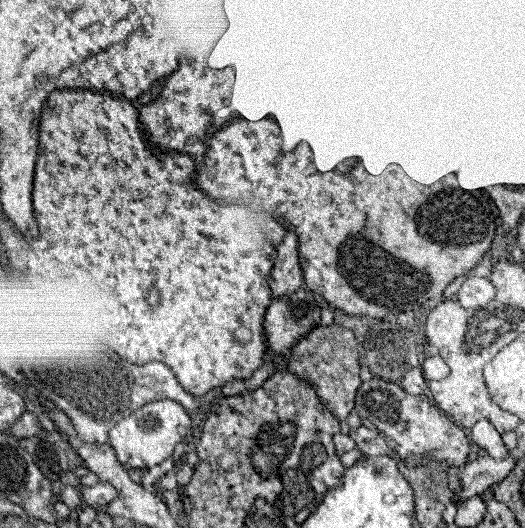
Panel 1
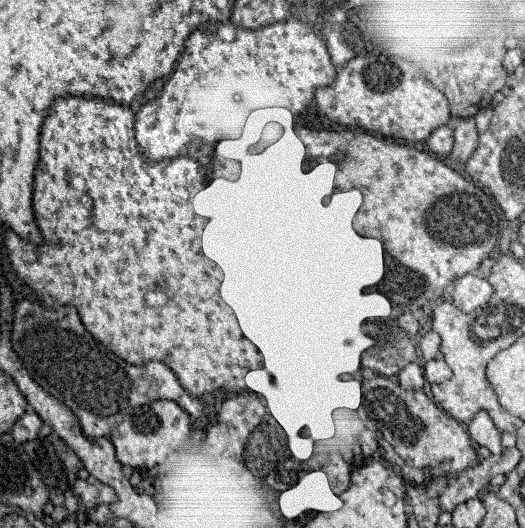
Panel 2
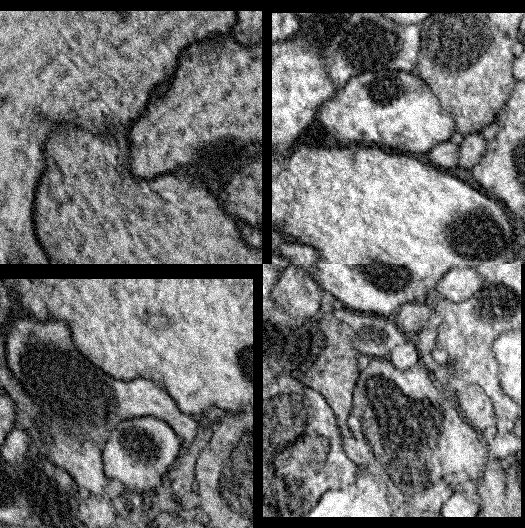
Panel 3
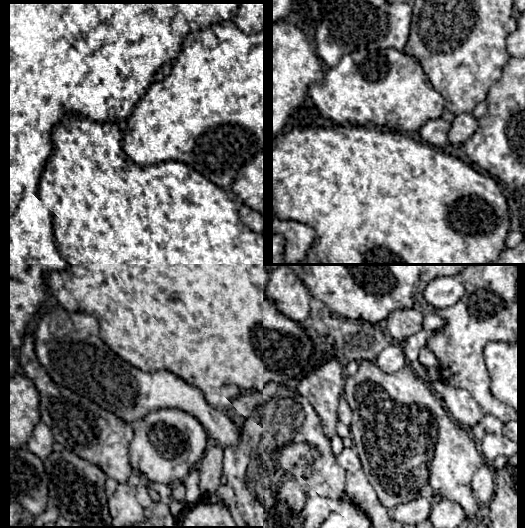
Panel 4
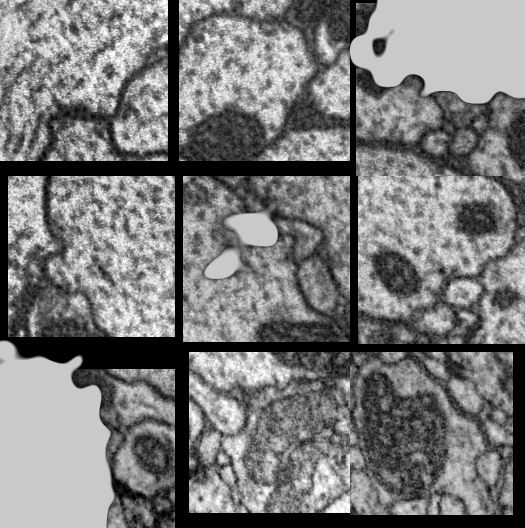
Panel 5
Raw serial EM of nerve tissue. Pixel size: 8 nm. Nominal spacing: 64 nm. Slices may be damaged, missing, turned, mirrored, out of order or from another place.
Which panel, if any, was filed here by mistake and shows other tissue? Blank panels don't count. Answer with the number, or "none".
none

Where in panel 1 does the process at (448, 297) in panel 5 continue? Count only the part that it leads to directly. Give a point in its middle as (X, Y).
(474, 293)

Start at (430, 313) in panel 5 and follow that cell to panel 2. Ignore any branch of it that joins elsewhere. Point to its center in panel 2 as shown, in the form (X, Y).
(408, 322)

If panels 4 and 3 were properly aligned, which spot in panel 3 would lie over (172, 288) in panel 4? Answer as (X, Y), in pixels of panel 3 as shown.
(161, 312)

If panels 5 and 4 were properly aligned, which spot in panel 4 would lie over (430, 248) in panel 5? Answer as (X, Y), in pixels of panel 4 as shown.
(425, 246)

